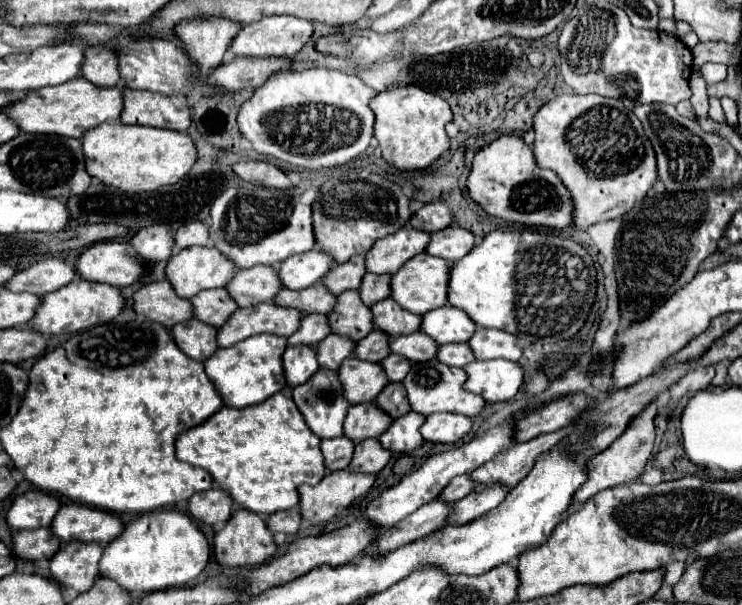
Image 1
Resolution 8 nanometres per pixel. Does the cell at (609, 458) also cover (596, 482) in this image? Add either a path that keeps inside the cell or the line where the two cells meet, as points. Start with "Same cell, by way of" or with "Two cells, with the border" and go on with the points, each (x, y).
Same cell, by way of (601, 468)

